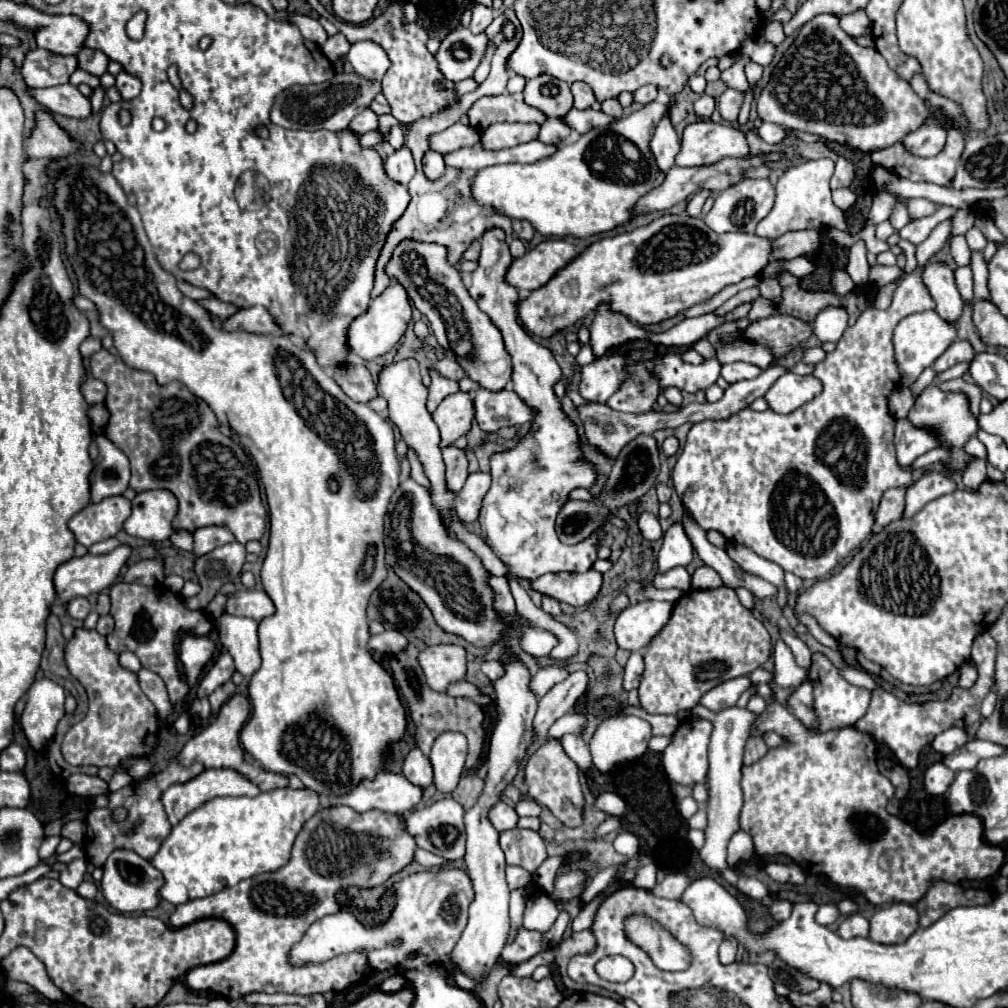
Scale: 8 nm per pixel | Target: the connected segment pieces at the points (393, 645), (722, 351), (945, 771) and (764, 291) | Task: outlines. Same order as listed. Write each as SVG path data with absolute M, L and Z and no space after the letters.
M388 629L380 635L372 635L368 641L368 647L380 653L398 653L400 649L404 649L404 645L408 645L408 639L394 629Z
M735 341L718 348L716 358L721 364L746 361L754 363L762 369L766 369L772 364L772 353L768 349L762 347L762 345L744 341Z
M934 763L928 767L926 771L926 777L924 777L924 785L926 785L926 791L930 795L944 795L946 789L950 787L950 783L954 781L954 771L948 769L944 763Z
M766 279L766 281L762 281L762 285L760 285L760 295L776 303L778 297L780 297L780 287L778 287L776 279Z

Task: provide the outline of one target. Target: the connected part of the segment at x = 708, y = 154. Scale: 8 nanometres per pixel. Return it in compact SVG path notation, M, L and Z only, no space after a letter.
M698 119L686 125L682 135L682 147L676 155L678 167L710 165L724 157L740 157L748 153L746 133L738 125L714 123L710 119Z

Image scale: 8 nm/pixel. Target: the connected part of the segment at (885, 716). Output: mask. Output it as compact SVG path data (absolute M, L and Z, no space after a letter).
M988 631L980 633L974 639L974 651L970 655L978 667L978 681L972 689L960 689L956 687L952 695L946 701L928 701L928 703L906 703L898 699L896 695L884 691L884 689L874 689L872 691L872 701L868 707L868 713L856 723L858 729L864 729L870 733L876 741L886 743L894 755L898 753L898 761L914 769L918 765L918 755L924 747L924 743L930 743L936 735L950 727L968 727L980 719L980 703L988 695L988 691L994 687L994 665L996 665L996 641Z

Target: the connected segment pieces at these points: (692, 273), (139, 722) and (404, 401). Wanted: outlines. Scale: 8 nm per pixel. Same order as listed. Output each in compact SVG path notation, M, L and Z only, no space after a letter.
M662 215L650 225L588 245L546 285L520 299L518 317L530 333L550 339L558 331L596 313L600 305L622 313L638 325L656 325L724 287L754 277L772 257L772 239L756 233L716 233L702 219Z
M78 627L74 637L66 643L66 665L84 685L90 705L86 717L64 737L64 759L72 765L118 767L124 757L146 757L158 737L156 707L142 693L138 675L120 665L118 653L108 647L106 637L94 629Z
M404 359L404 361L398 361L398 363L386 365L384 371L380 373L378 391L388 401L388 417L390 417L390 421L400 429L402 439L406 441L406 445L410 449L416 451L418 461L424 467L424 473L426 473L426 477L430 481L430 495L432 495L434 507L438 509L440 515L444 511L450 511L452 515L456 515L456 511L454 511L456 493L446 483L446 463L442 459L442 449L440 449L440 431L438 431L438 425L434 423L432 415L426 409L428 389L422 383L422 375L420 375L418 363L414 359Z

